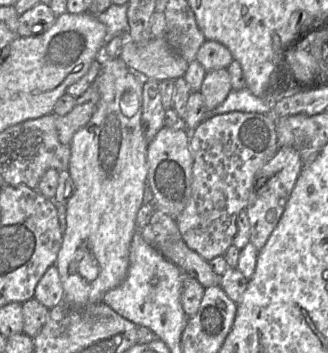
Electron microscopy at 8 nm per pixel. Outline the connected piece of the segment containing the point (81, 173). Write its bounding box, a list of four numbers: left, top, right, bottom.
[55,58,152,306]

